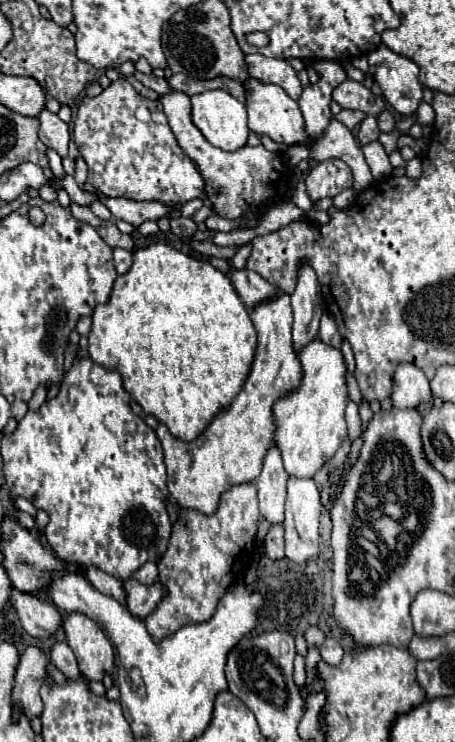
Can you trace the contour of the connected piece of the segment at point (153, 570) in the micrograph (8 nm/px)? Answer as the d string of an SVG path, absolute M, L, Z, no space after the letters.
M148 562L148 564L144 564L142 568L138 568L138 570L132 574L132 578L138 580L138 582L142 582L142 584L146 584L146 586L154 584L154 582L158 580L158 568L156 568L156 562Z

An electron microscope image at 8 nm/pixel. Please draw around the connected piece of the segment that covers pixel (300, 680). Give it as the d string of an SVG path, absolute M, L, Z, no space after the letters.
M296 654L296 658L294 658L294 680L296 680L296 684L298 684L300 688L302 688L302 686L304 686L304 682L306 682L304 662L306 662L306 658L304 658L302 654Z

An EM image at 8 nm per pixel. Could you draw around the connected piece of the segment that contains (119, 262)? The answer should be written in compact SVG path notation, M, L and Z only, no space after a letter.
M114 248L114 266L116 266L116 272L118 274L128 272L130 264L132 264L132 252L124 250L124 248Z

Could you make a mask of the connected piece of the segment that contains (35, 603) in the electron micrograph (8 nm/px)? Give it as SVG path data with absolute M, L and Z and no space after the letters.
M12 590L10 594L10 602L18 612L20 624L22 628L34 636L34 638L46 638L56 634L58 626L60 626L60 614L56 610L54 604L42 600L36 594L28 594L28 592L20 592L20 590Z

